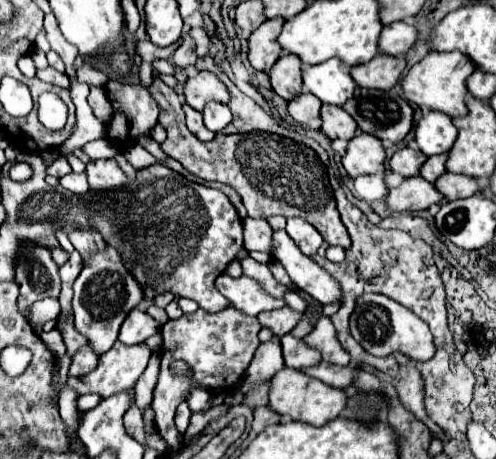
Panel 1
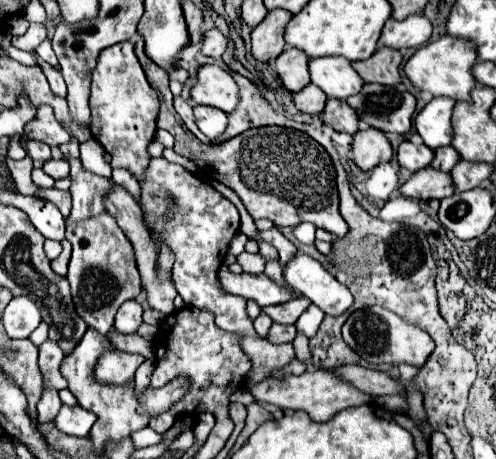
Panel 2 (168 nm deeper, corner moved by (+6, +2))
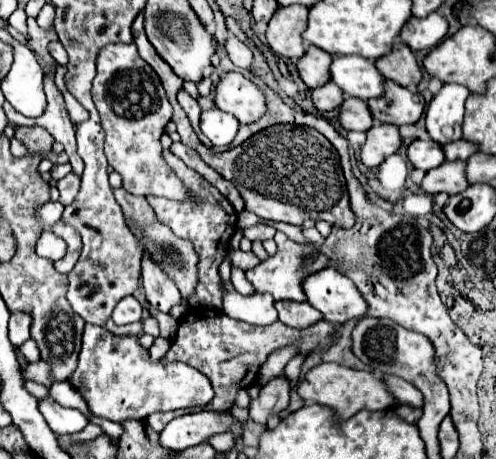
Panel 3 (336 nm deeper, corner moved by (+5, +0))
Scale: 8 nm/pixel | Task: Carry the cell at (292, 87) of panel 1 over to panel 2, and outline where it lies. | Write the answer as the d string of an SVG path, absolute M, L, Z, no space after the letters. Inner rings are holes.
M286 46L286 50L276 58L274 64L278 78L286 90L300 92L306 84L310 84L308 56L302 50Z

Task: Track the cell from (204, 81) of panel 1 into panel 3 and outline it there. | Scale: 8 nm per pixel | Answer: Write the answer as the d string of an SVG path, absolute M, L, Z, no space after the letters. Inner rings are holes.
M229 72L215 88L215 106L233 114L241 124L251 124L265 114L265 96L241 72Z

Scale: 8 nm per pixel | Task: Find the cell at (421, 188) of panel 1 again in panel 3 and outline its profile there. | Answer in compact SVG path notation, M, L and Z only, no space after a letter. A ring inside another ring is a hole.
M443 162L441 166L429 170L421 182L427 194L447 192L449 196L463 192L469 186L465 178L465 162Z

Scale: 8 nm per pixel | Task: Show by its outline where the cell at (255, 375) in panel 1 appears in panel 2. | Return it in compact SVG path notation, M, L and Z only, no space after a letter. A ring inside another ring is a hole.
M260 314L260 316L256 318L256 322L254 322L254 328L256 328L256 332L258 332L260 338L268 338L270 326L272 326L272 318L266 316L266 314Z

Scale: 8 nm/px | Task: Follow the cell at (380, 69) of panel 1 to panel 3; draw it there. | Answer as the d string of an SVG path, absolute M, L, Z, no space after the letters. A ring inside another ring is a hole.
M397 42L393 46L393 50L385 56L381 56L377 62L377 70L397 82L399 86L409 86L409 84L419 84L423 78L423 72L417 64L417 58L413 54L413 50L409 46L405 46L405 42Z

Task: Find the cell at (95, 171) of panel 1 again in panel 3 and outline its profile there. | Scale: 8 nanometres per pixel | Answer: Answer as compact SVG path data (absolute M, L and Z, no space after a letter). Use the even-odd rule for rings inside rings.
M147 252L143 256L141 278L143 278L147 302L153 308L157 308L161 312L171 312L173 306L177 306L177 304L183 302L177 286L171 282L171 278L167 278L167 274L163 272L163 268L151 260L151 256Z

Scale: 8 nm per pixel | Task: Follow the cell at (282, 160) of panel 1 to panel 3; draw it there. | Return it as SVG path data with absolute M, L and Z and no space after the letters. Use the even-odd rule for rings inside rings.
M143 12L133 22L133 40L139 48L141 58L153 68L162 86L167 90L167 98L173 106L173 122L177 124L181 142L193 148L203 158L203 162L207 162L213 170L217 170L225 180L231 180L235 184L249 212L255 212L261 220L287 222L295 226L301 226L305 218L311 218L311 220L321 218L341 228L351 228L355 224L355 214L349 206L347 184L339 166L339 154L323 134L307 126L277 124L253 134L251 138L247 138L243 144L239 144L233 150L213 152L211 148L205 148L201 144L187 114L177 104L177 90L182 88L184 81L173 74L171 67L165 66L161 58L157 58L157 50L153 50L153 44L145 38ZM313 180L319 180L319 184Z

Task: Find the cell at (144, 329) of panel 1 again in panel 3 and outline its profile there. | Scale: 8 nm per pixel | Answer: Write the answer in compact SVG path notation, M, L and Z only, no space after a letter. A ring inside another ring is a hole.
M125 296L113 310L113 322L115 324L131 324L131 322L137 322L141 320L141 304L133 298L133 296Z

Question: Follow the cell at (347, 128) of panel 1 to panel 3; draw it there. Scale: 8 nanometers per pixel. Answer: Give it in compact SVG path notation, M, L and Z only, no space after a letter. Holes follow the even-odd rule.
M347 98L341 104L341 112L339 112L339 122L345 130L369 130L373 126L373 116L371 110L367 106L365 100L359 98Z

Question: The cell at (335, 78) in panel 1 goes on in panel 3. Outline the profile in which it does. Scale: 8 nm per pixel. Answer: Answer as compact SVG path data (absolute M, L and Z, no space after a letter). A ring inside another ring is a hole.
M337 56L331 64L331 78L345 96L361 100L379 98L383 94L383 74L373 60L363 56Z

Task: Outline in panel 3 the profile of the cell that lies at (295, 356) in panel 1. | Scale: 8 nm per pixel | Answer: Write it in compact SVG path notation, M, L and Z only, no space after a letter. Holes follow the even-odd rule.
M279 376L261 388L259 396L249 406L249 416L257 424L267 424L269 416L279 414L289 406L289 382Z

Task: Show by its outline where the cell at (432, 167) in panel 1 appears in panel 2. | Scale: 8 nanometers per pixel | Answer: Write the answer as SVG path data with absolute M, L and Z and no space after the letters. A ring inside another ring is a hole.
M444 146L444 148L434 150L434 160L430 166L440 172L450 172L458 160L460 160L458 152L452 146Z

